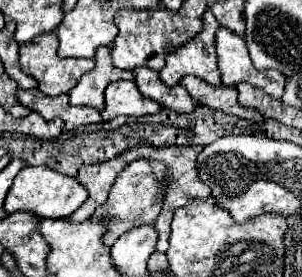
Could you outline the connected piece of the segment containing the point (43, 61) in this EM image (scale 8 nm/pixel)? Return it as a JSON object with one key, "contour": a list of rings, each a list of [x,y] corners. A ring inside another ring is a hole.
{"contour":[[[45,33],[45,35],[37,37],[33,43],[21,45],[19,63],[21,63],[23,73],[35,77],[39,83],[39,91],[49,97],[69,93],[79,83],[83,73],[87,73],[89,69],[95,67],[93,59],[61,59],[61,57],[57,57],[57,35],[55,33]]]}

